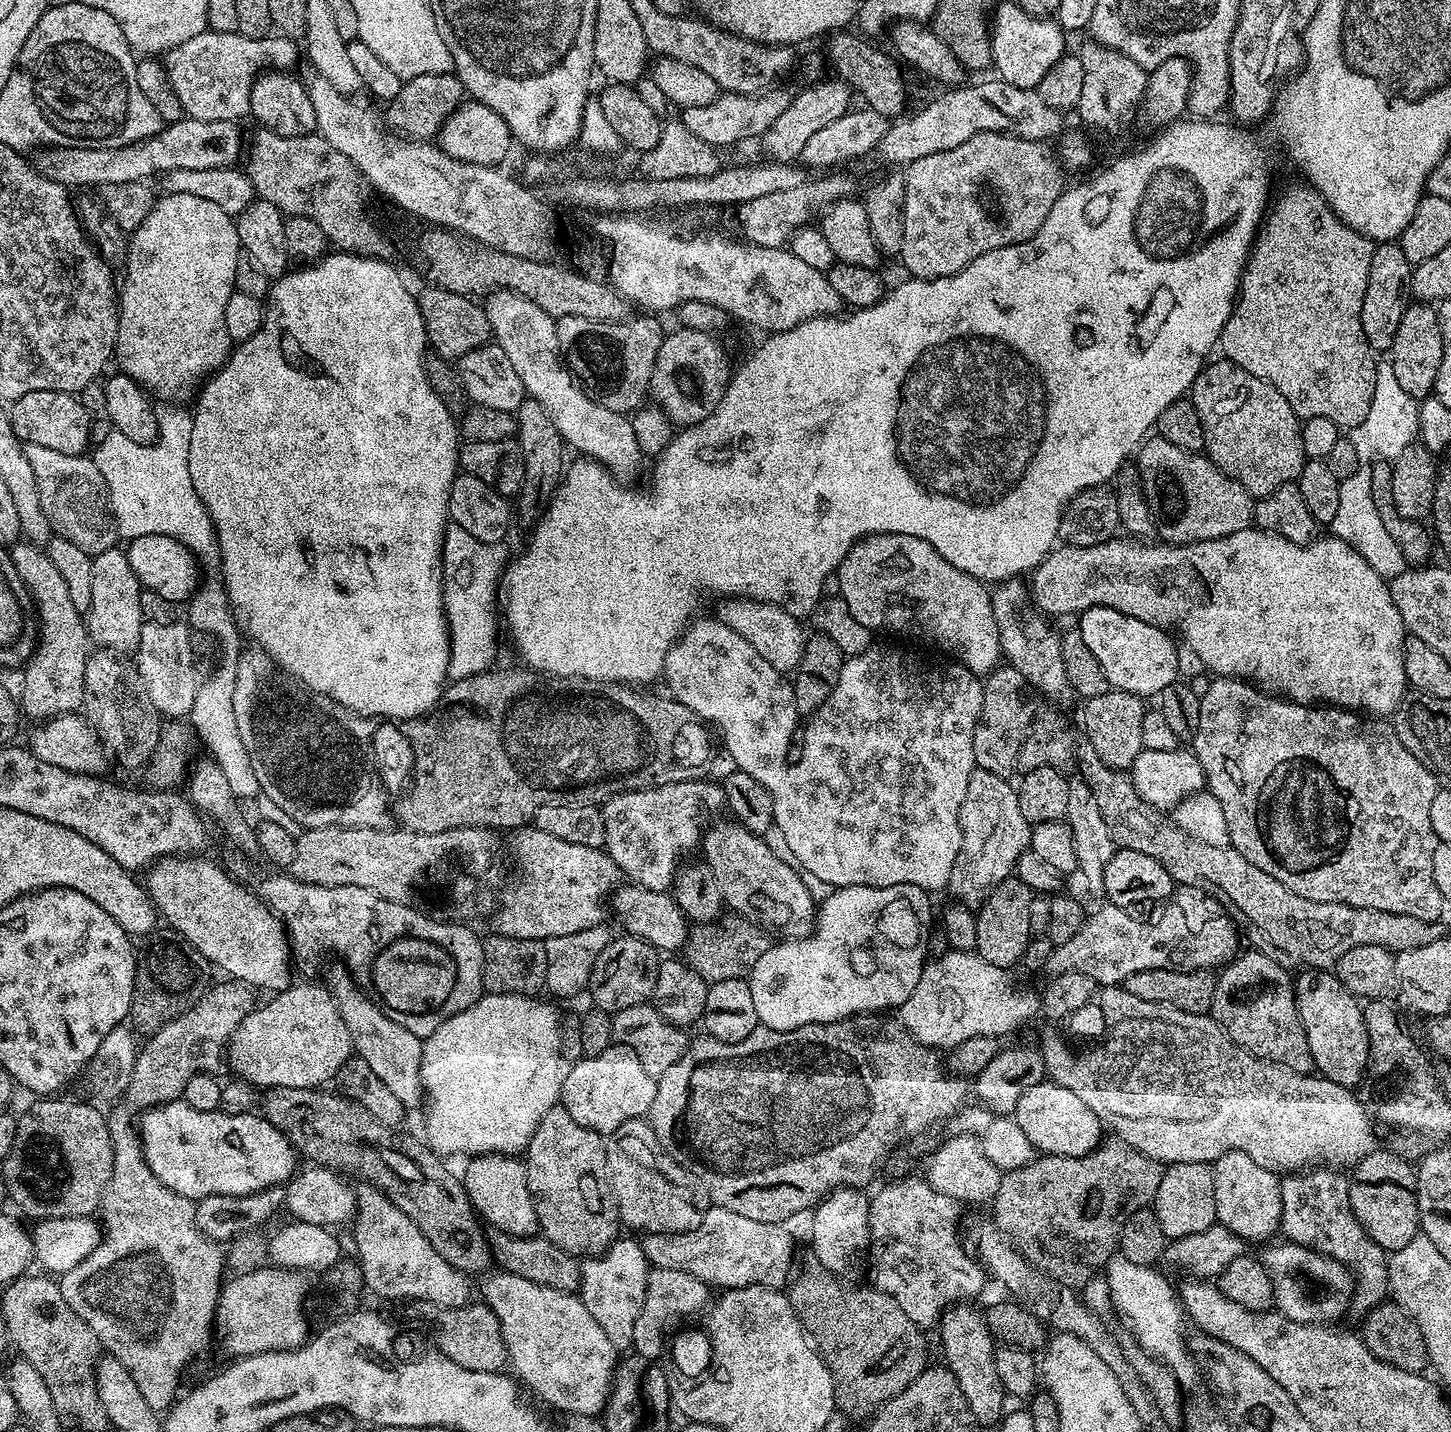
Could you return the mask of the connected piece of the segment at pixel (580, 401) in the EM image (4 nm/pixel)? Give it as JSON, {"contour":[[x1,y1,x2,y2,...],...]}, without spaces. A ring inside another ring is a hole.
{"contour":[[497,290,487,300,486,311,494,342,504,351,506,358,510,358,518,378,522,378,525,393,550,414,550,422,554,422,565,445,581,457,597,460,617,481,628,482,624,480,639,470,642,461,631,419,625,413,606,410,577,384,560,355,557,317,546,314,546,310,534,306,530,298,519,296,517,292]]}

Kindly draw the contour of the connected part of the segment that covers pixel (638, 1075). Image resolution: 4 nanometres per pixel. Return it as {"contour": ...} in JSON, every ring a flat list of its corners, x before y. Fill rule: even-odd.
{"contour":[[613,1043,602,1054,577,1059,572,1069,565,1071,560,1085,559,1103,578,1122,578,1126,599,1132,608,1138,619,1133,623,1124,647,1117,656,1097,657,1077,651,1076,638,1062,638,1054,630,1046]]}

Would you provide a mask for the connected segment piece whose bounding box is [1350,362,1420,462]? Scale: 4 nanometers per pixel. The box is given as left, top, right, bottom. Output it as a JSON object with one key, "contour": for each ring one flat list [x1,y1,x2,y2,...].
{"contour":[[1384,362,1376,369,1374,402,1370,402,1370,414,1362,418,1356,428,1351,429,1350,439,1358,450,1361,461,1372,462,1377,458,1394,458,1406,450,1417,439,1420,431,1420,406,1417,397,1406,394,1394,378,1391,363]]}

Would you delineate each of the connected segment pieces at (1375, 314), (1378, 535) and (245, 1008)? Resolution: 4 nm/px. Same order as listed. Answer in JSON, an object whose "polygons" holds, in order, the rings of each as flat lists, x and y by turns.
{"polygons":[[[1380,242,1372,249,1370,258,1370,278,1366,282,1366,298,1362,298,1362,334,1366,338,1373,353,1387,353,1394,342,1394,334,1398,334,1398,326,1402,323,1402,314,1406,314,1412,296,1412,269,1414,265,1402,254,1399,243]],[[1361,466,1358,471,1340,482,1338,490,1338,511,1334,514,1334,522,1330,525,1331,535,1339,540,1345,540,1378,574,1391,582,1398,574,1406,570,1406,561,1398,542,1386,530,1386,522,1382,522,1382,514,1374,506,1372,497,1372,470,1371,467]],[[231,978,223,982,225,984,213,983,192,1011,177,1016,149,1035,149,1040,145,1044,143,1041,137,1051,134,1074,120,1102,124,1104,117,1103,112,1116,110,1112,107,1117,114,1146,114,1170,102,1201,104,1220,100,1241,94,1250,90,1250,90,1254,86,1254,86,1258,82,1258,82,1262,78,1262,78,1266,74,1266,74,1270,63,1273,58,1280,62,1298,70,1302,70,1310,74,1310,74,1314,78,1314,78,1318,82,1318,82,1322,94,1330,101,1345,120,1360,122,1366,128,1368,130,1378,134,1378,138,1390,142,1390,142,1398,146,1398,148,1405,157,1410,172,1407,188,1360,194,1359,208,1343,213,1343,218,1293,225,1279,226,1252,220,1249,223,1247,217,1241,208,1239,196,1225,194,1201,170,1190,150,1170,144,1161,144,1147,140,1144,134,1117,149,1108,159,1108,161,1104,181,1099,186,1082,190,1082,194,1074,219,1073,220,1063,225,1063,226,1049,234,1030,238,1030,254,1007,254,992,247,984]]]}

